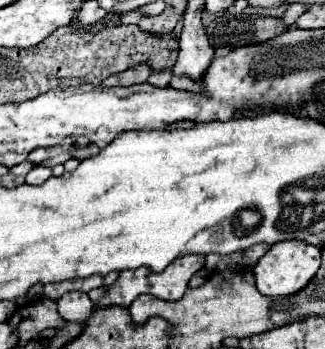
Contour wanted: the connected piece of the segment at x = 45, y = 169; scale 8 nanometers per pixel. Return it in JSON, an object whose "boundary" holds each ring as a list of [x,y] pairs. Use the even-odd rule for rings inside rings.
{"boundary":[[[36,165],[36,167],[26,175],[26,183],[30,183],[30,185],[40,185],[40,183],[44,183],[44,181],[50,179],[50,177],[52,177],[52,171],[50,171],[48,165]]]}

